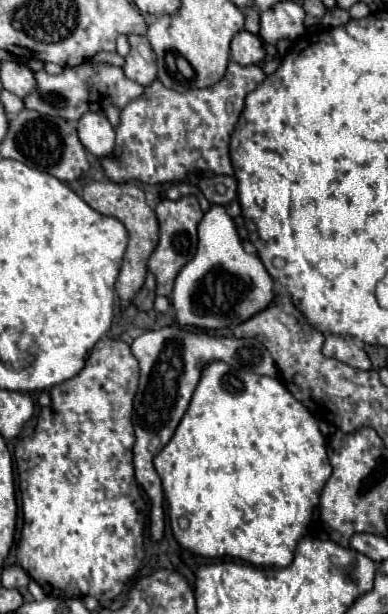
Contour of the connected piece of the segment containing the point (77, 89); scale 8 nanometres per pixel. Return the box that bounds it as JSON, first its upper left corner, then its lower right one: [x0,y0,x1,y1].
[23,64,143,122]

